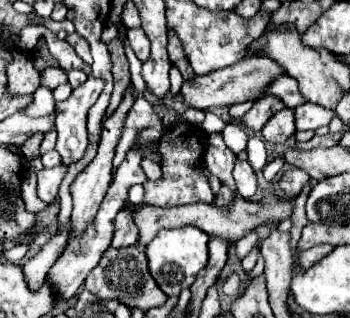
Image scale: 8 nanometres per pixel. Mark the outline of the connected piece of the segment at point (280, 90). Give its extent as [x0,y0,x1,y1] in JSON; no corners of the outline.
[260,75,307,108]

